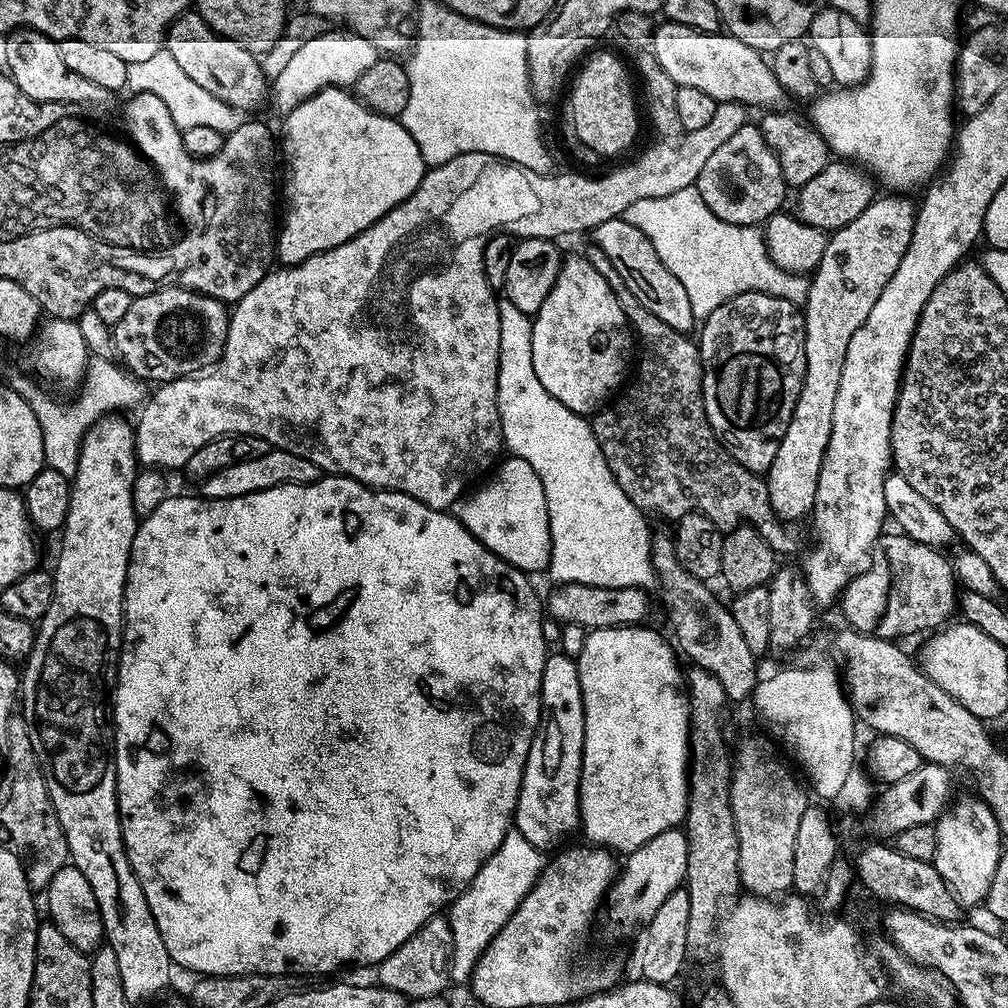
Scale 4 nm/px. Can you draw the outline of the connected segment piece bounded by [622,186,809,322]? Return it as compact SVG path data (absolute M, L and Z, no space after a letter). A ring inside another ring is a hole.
M694 186L666 198L642 198L627 208L622 218L650 238L658 258L666 262L666 270L686 289L697 321L702 322L718 306L743 292L781 296L797 306L808 296L809 277L780 269L771 260L759 227L722 222L702 202L702 194Z

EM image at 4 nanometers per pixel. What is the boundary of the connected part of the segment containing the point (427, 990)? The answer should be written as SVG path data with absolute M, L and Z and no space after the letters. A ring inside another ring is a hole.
M447 915L430 917L394 954L380 961L378 971L379 987L394 990L405 998L417 1000L441 995L452 974L452 927Z

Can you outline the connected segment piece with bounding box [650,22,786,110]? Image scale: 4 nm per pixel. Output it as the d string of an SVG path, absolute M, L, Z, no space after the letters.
M667 22L661 25L653 31L650 50L677 86L694 86L721 104L734 102L759 110L775 109L776 100L785 99L786 93L772 73L771 63L746 42L731 34L695 32Z

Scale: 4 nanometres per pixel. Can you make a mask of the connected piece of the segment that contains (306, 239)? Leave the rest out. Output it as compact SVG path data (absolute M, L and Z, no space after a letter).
M324 88L318 94L314 94L310 98L306 98L298 106L294 106L294 110L290 110L284 117L284 140L282 136L282 160L288 163L288 173L282 176L282 223L278 228L276 238L275 259L281 265L300 264L306 258L310 258L319 252L330 250L334 246L342 246L342 242L350 242L350 238L354 238L358 234L362 234L362 230L366 230L374 222L378 222L378 218L382 218L390 210L394 210L394 206L398 206L406 198L410 198L414 194L414 190L418 190L418 186L422 182L426 165L422 154L418 150L418 142L414 142L414 138L410 138L410 134L405 130L399 119L383 116L374 110L370 110L364 103L357 100L351 91L342 88Z

